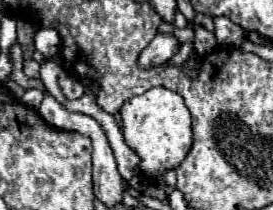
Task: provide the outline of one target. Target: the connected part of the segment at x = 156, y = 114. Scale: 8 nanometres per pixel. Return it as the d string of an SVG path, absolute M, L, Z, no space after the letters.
M163 86L151 88L141 96L133 96L121 106L125 142L139 154L143 176L157 180L167 168L177 168L193 144L191 114L183 98Z

